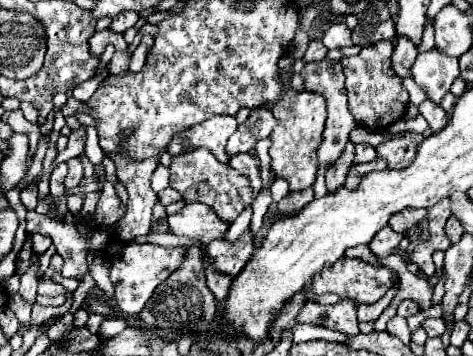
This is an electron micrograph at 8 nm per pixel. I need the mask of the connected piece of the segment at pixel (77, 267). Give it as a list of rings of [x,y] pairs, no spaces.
[[[35,211],[27,213],[27,233],[33,233],[33,227],[39,227],[39,233],[53,239],[55,251],[63,257],[63,277],[73,277],[83,281],[87,273],[87,239],[77,231],[73,223],[63,223]]]

